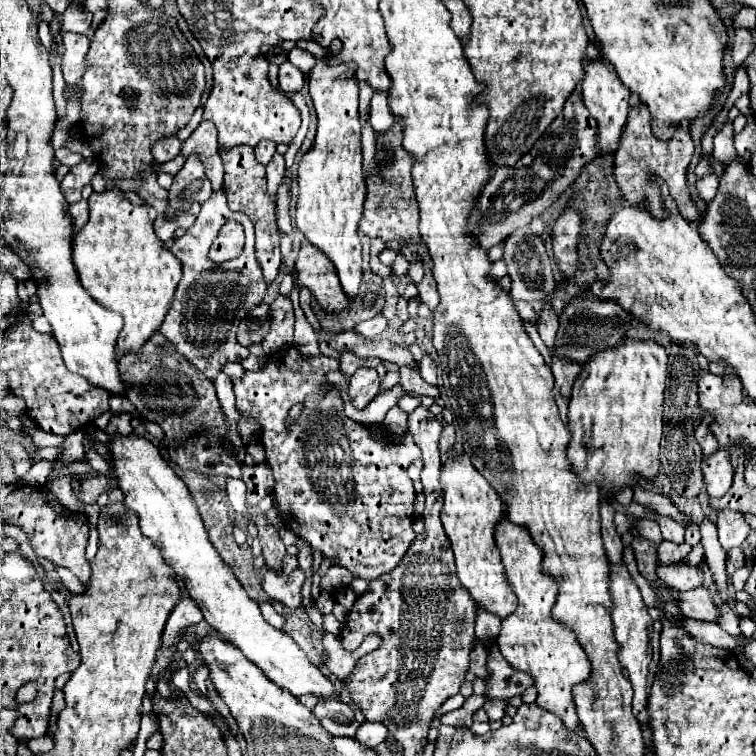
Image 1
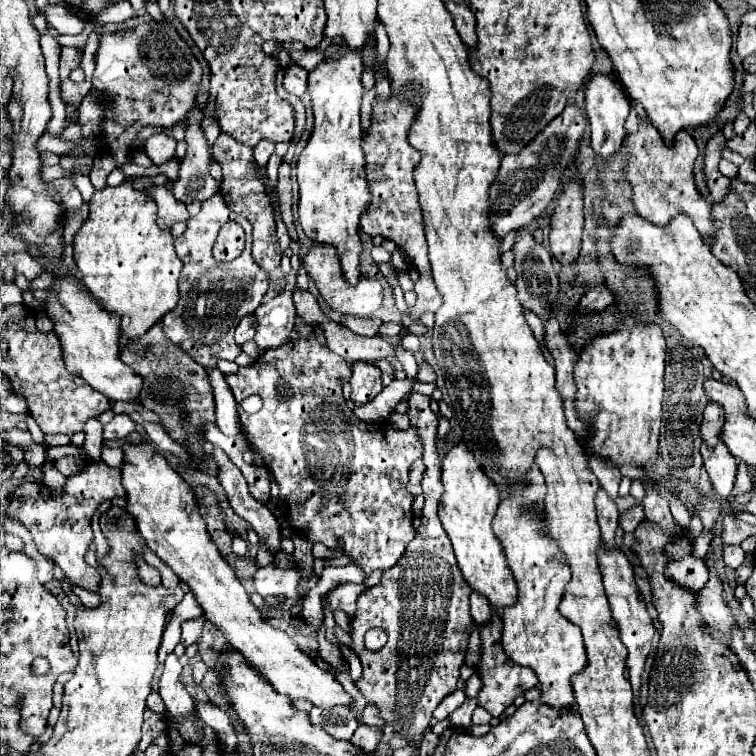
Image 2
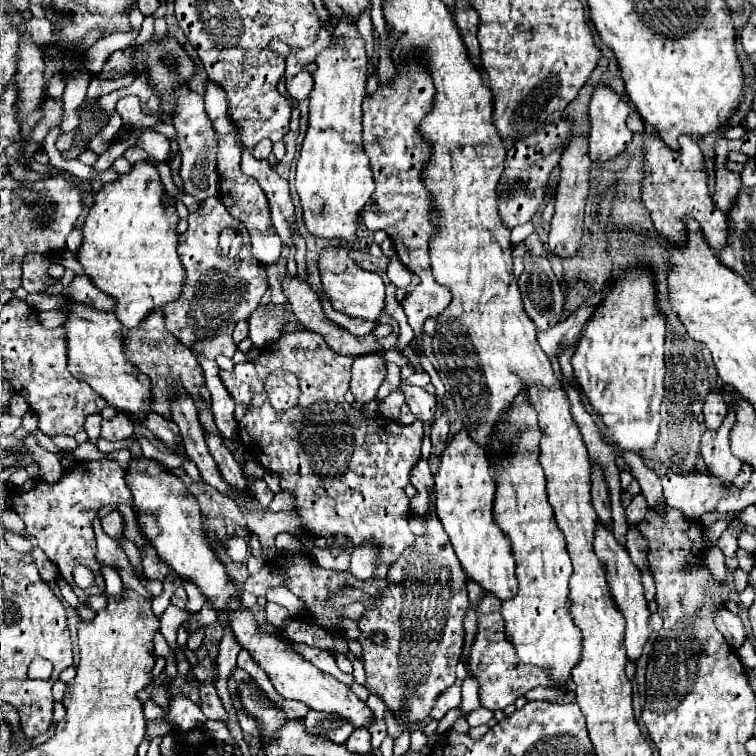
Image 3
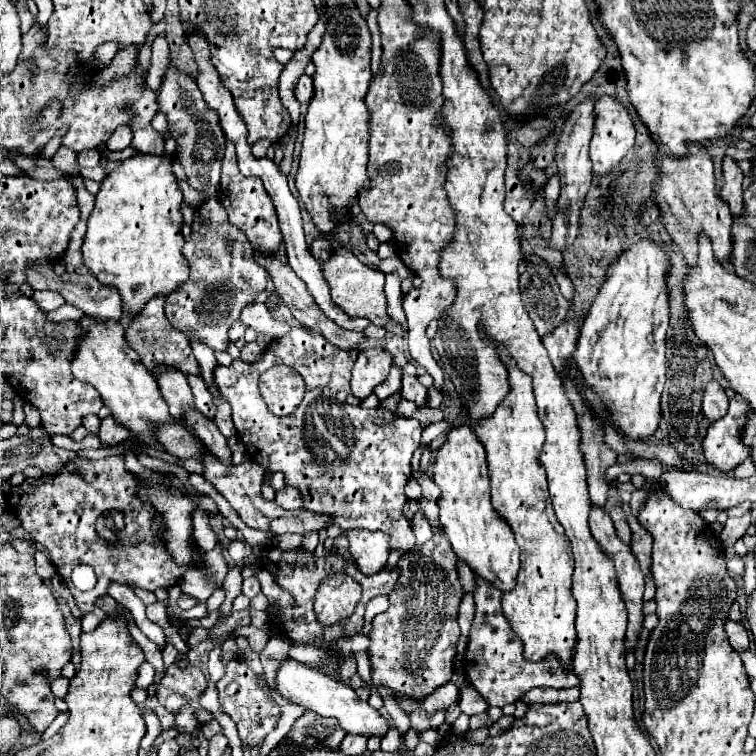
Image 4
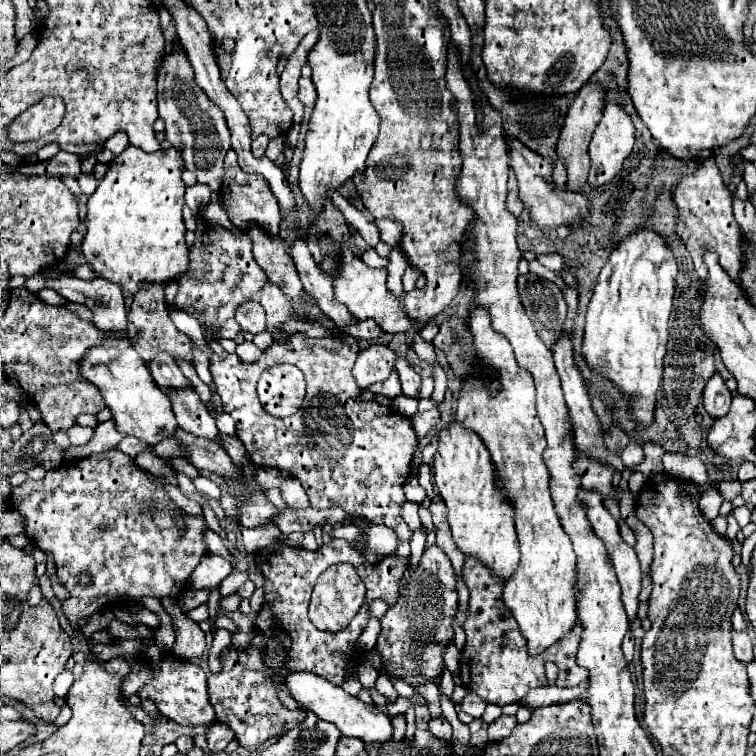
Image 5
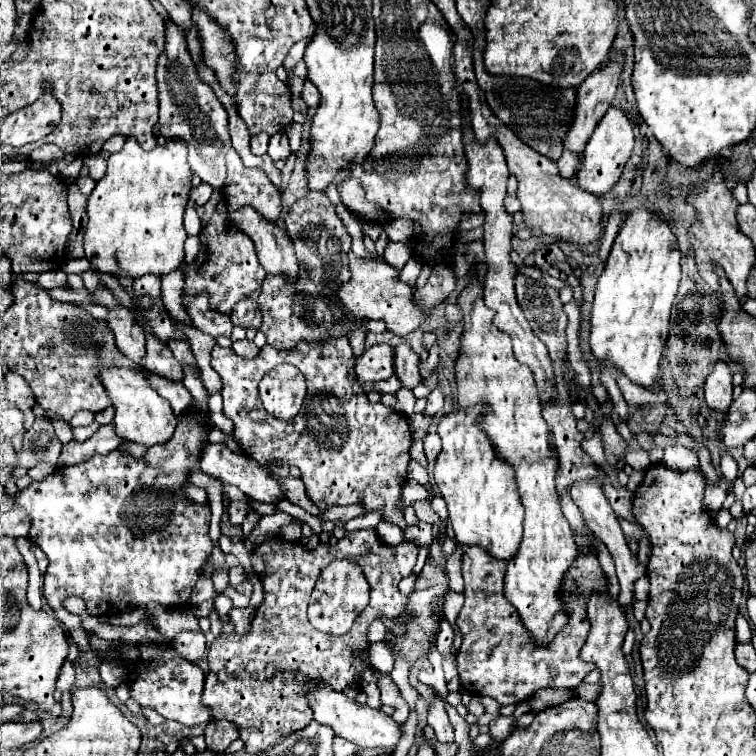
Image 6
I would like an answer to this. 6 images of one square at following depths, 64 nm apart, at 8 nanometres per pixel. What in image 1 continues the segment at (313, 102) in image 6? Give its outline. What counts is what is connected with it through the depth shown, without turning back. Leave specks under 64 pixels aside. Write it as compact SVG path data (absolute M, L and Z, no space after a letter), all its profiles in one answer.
M288 60L280 64L280 70L278 70L278 82L280 82L280 88L284 92L288 90L300 90L302 84L304 84L304 74L294 66L290 64Z

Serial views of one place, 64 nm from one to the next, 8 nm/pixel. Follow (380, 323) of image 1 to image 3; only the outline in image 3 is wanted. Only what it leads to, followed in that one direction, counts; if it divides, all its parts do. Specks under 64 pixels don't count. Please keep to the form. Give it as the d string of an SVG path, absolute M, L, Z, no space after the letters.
M322 296L322 304L324 304L324 312L326 316L340 324L342 328L346 328L350 334L354 336L366 336L366 334L372 334L372 330L376 328L376 322L368 322L368 320L358 320L358 318L350 318L346 314L340 314L340 312L334 312L334 308L330 308L330 302L326 300L326 296Z

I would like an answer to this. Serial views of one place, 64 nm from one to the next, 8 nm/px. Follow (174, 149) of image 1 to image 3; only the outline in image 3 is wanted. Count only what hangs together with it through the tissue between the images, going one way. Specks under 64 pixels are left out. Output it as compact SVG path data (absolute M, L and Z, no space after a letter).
M146 130L142 134L142 138L138 140L138 146L154 160L154 162L166 162L170 156L170 138L154 132L154 130Z

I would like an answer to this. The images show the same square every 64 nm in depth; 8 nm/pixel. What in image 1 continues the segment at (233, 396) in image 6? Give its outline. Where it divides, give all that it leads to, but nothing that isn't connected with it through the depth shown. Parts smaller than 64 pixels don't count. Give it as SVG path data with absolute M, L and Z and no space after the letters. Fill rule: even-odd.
M328 356L316 358L300 358L292 366L284 362L276 362L274 358L266 362L260 372L244 372L242 378L234 378L234 392L236 404L244 416L258 420L260 424L260 442L264 442L266 462L274 472L274 500L278 506L280 516L290 526L290 530L304 538L312 550L318 550L324 558L334 560L334 566L342 566L358 578L376 580L382 574L392 572L402 556L406 554L408 546L416 538L412 530L414 520L414 486L408 478L408 466L420 458L420 450L410 440L410 434L402 444L394 444L390 438L382 438L374 442L370 438L368 426L360 424L360 454L348 458L342 442L348 436L348 430L358 430L358 424L344 416L342 398L338 390L324 390L322 384L326 382L326 374L332 370L340 370L340 362ZM304 404L302 416L288 426L286 432L286 416L290 406Z

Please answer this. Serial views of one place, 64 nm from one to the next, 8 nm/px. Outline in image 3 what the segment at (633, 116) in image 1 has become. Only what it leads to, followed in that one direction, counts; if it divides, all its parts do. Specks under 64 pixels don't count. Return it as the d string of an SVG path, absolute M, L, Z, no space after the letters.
M644 136L644 180L640 186L640 200L644 208L648 210L654 226L658 232L662 232L668 240L682 244L684 240L684 228L682 228L682 216L690 214L702 228L704 238L708 244L720 252L720 248L726 242L726 214L716 208L708 194L706 186L706 174L702 170L704 156L690 136L678 138L680 148L668 150L668 146L658 136Z

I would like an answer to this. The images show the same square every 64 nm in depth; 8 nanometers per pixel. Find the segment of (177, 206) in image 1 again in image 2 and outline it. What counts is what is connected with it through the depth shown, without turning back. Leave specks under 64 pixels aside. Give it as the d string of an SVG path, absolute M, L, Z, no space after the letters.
M194 108L190 116L186 118L186 142L188 142L188 152L186 158L180 164L180 174L178 180L172 184L172 194L178 202L188 204L190 200L208 200L218 192L216 180L210 176L208 166L210 166L210 150L204 138L204 132L200 128L202 122L202 110Z

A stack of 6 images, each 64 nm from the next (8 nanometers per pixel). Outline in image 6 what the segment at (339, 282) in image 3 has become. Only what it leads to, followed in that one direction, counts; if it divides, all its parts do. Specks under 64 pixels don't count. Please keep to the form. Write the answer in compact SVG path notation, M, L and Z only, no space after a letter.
M352 252L348 256L350 256L350 280L338 288L338 300L354 318L382 320L386 328L396 336L406 336L424 322L426 314L412 304L414 290L398 278L392 266L388 266L386 262L356 258Z

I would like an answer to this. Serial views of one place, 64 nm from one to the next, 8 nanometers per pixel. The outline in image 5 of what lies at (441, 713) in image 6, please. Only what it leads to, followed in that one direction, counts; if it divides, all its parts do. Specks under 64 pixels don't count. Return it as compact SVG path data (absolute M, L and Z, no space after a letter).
M438 718L438 720L430 720L430 732L442 740L448 740L452 736L452 726L446 718Z

